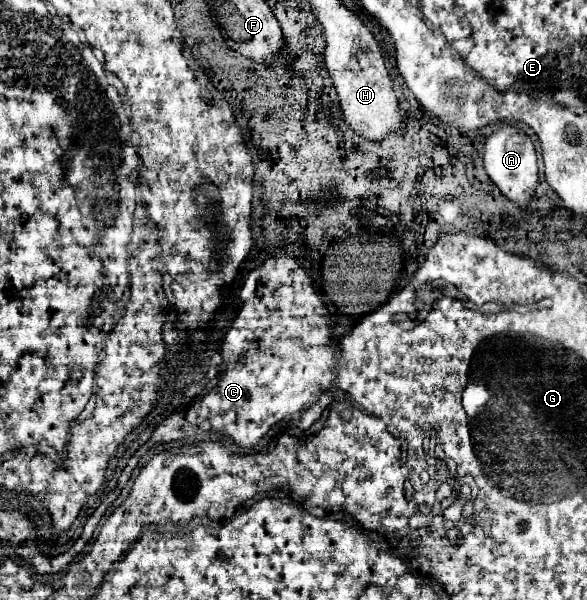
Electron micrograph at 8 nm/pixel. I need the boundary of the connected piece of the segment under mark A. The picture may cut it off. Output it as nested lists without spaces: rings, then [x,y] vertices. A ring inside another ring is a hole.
[[[504,126],[496,130],[484,142],[484,168],[490,180],[500,188],[500,192],[518,206],[524,206],[532,200],[534,188],[538,184],[538,164],[536,150],[532,140],[516,126]]]

